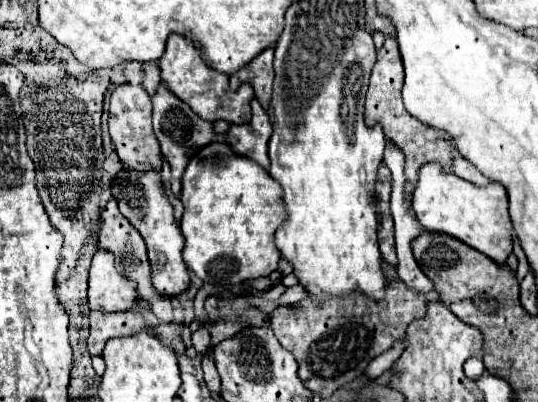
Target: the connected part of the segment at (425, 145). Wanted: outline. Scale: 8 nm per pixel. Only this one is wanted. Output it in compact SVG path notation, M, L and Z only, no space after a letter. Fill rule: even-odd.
M386 36L384 46L378 50L378 60L372 68L370 76L370 88L366 94L366 120L372 126L374 122L382 124L386 138L392 138L394 144L400 144L400 150L406 154L406 180L408 180L408 196L412 196L412 188L416 186L418 168L424 162L438 162L446 172L450 172L452 156L454 156L454 142L450 140L448 132L442 132L438 128L430 128L424 122L416 120L412 114L406 112L402 104L402 82L404 82L404 70L402 70L402 58L398 50L398 42L394 36Z

